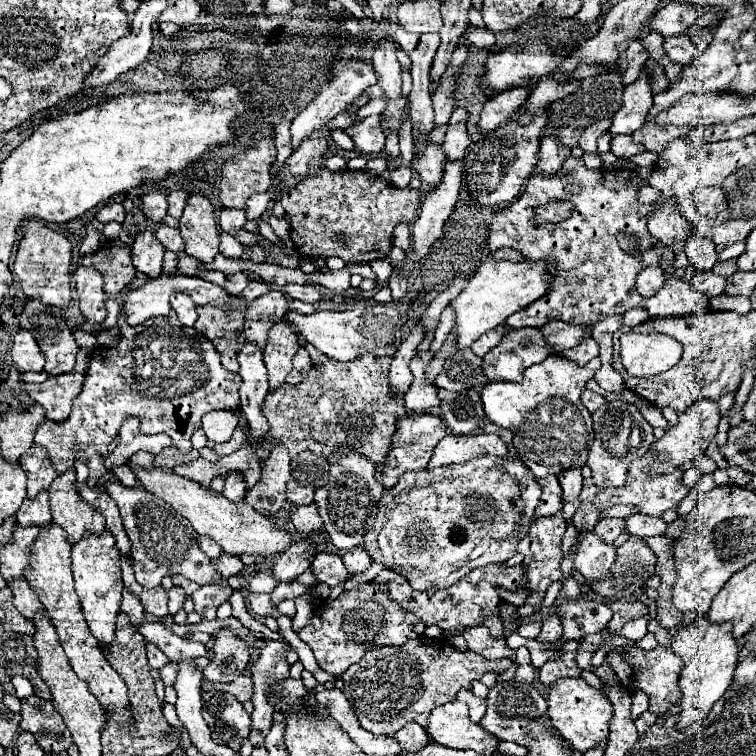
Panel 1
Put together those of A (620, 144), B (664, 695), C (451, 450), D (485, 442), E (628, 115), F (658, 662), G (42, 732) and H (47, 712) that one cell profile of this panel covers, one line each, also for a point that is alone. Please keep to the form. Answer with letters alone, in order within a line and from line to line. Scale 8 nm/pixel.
A
B F
C D
E
G H

